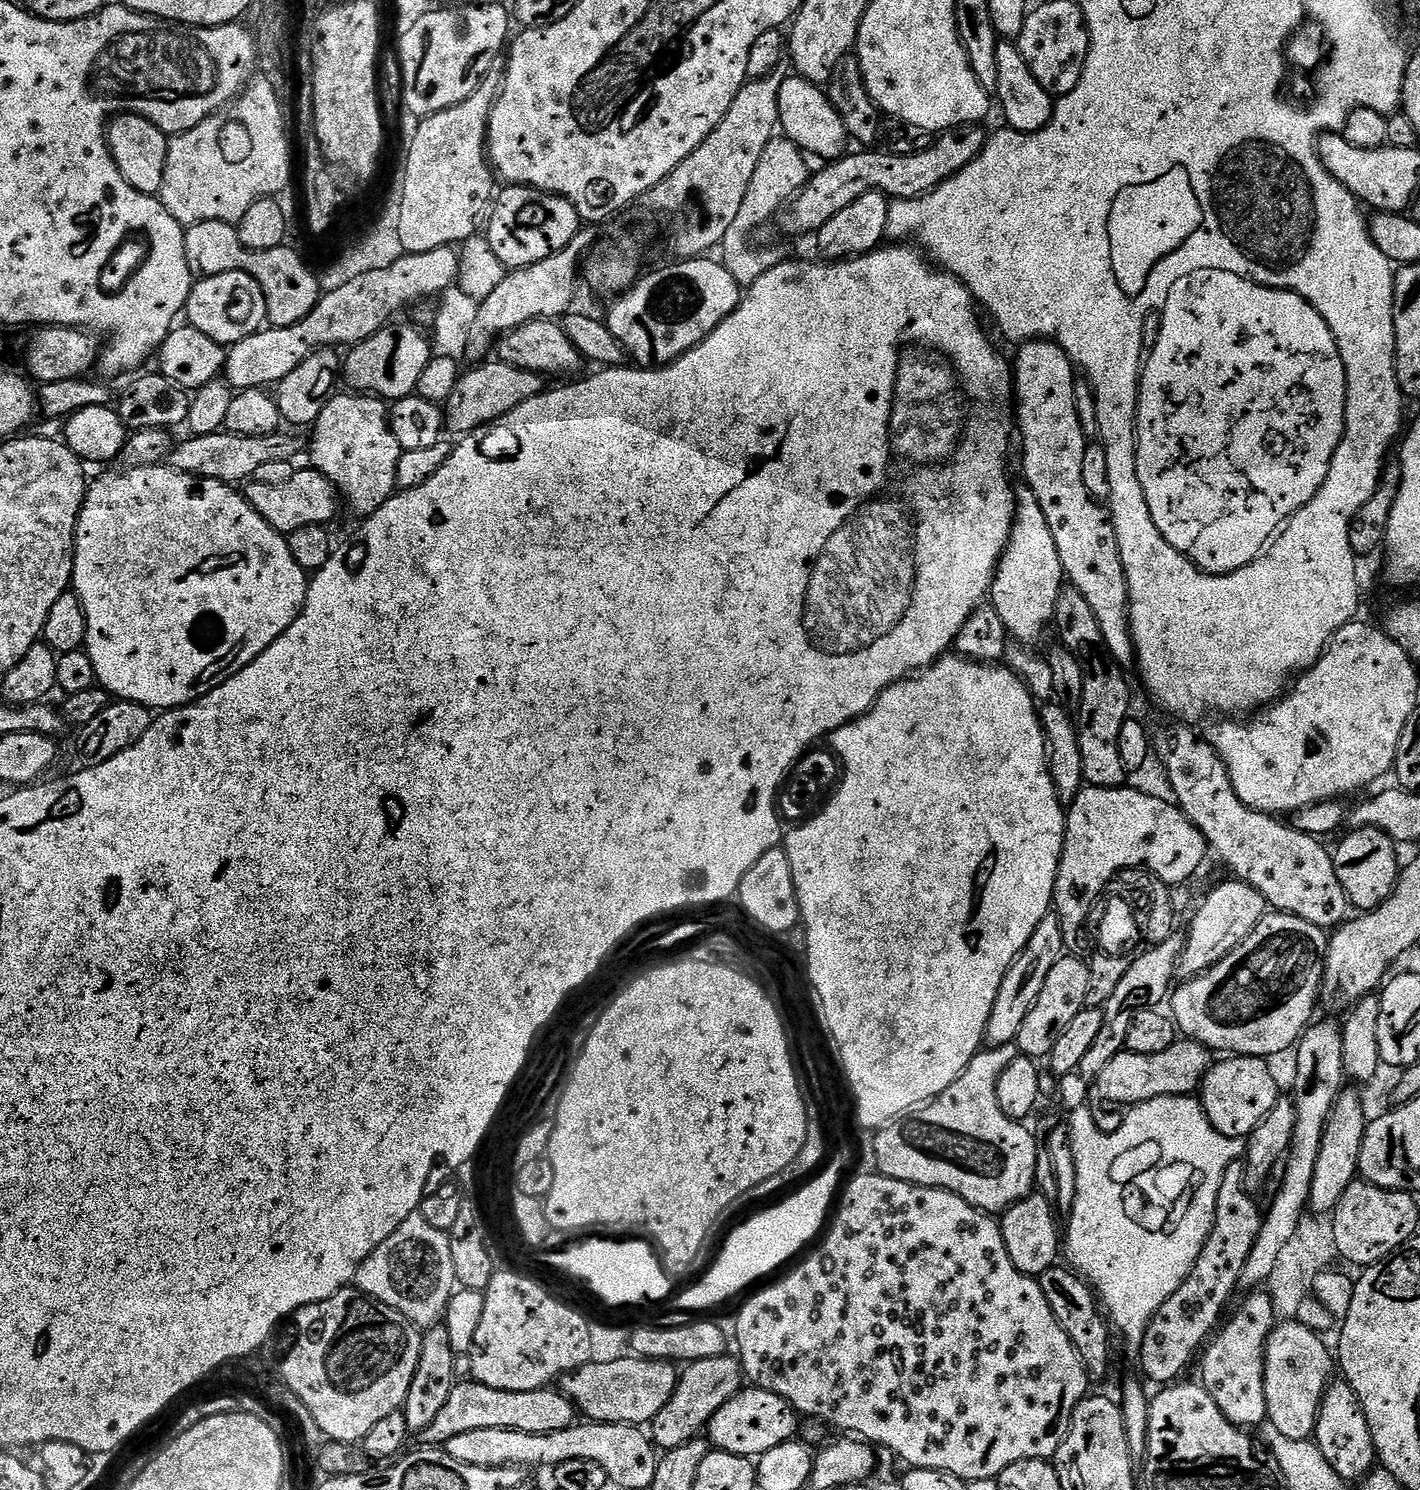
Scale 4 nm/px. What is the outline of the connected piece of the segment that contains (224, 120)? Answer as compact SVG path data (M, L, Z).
M256 78L227 108L216 112L210 118L206 118L201 124L194 126L194 130L179 133L175 138L169 139L166 174L162 178L158 199L164 203L166 210L170 210L170 214L174 214L174 218L179 224L194 226L198 222L206 222L207 220L224 220L227 224L236 224L242 218L242 214L246 214L246 210L250 206L254 206L254 202L267 196L276 198L281 195L279 192L292 180L292 168L288 165L288 132L284 129L284 112L280 108L283 108L282 102L274 94L270 82L263 78Z

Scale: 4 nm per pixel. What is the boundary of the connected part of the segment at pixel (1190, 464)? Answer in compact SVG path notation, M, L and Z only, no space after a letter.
M1196 272L1196 276L1188 276L1188 280L1180 280L1180 284L1176 284L1176 292L1172 292L1172 300L1168 300L1168 316L1164 316L1164 336L1154 336L1154 346L1152 348L1151 345L1142 364L1140 401L1136 407L1138 482L1142 482L1142 494L1146 494L1146 506L1150 510L1150 518L1154 518L1154 526L1158 526L1162 538L1166 538L1166 542L1170 542L1170 546L1181 552L1195 568L1199 568L1202 572L1209 572L1211 576L1221 576L1222 574L1230 574L1234 570L1242 570L1242 566L1257 560L1273 537L1292 519L1292 515L1298 510L1302 510L1302 506L1306 506L1306 502L1310 502L1310 498L1314 498L1314 494L1318 494L1322 482L1326 482L1326 474L1330 474L1330 462L1342 442L1344 423L1346 422L1348 375L1344 369L1342 354L1334 342L1334 334L1330 330L1330 326L1326 326L1322 314L1318 314L1318 310L1314 310L1314 306L1310 306L1310 302L1303 300L1297 292L1293 296L1283 296L1282 292L1282 290L1279 292L1260 292L1260 288L1252 288L1252 284L1244 284L1244 280L1236 280L1236 276L1224 276L1224 272Z

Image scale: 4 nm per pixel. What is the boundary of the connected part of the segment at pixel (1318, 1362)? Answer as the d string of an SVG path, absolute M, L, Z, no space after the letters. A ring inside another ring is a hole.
M1294 1318L1273 1328L1264 1347L1264 1389L1268 1420L1286 1438L1309 1439L1316 1431L1316 1415L1334 1373L1333 1353L1326 1350L1324 1336L1314 1328L1302 1326Z

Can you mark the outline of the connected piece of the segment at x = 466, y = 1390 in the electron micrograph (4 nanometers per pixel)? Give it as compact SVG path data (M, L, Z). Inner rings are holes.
M457 1382L454 1390L450 1390L446 1406L422 1434L425 1445L443 1446L450 1442L450 1438L458 1438L458 1434L467 1434L469 1430L514 1430L526 1434L554 1434L554 1430L566 1430L570 1425L577 1423L576 1409L564 1393L555 1387L507 1392L475 1382L467 1383Z

